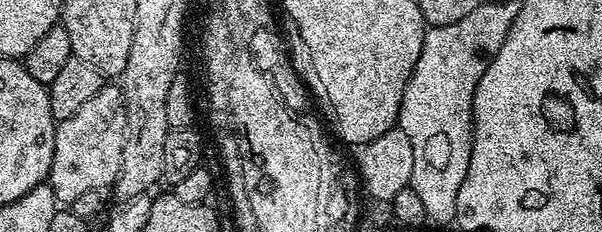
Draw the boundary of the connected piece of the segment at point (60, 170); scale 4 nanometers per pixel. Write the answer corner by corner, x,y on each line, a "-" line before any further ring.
108,83
103,89
94,95
79,109
70,115
70,119
59,122
54,135
54,159
48,172
47,184
51,185
57,202
71,203
79,199
86,191
98,191
115,186
116,177
122,167
122,147
126,135
126,107
124,106
124,95
120,91
119,84

